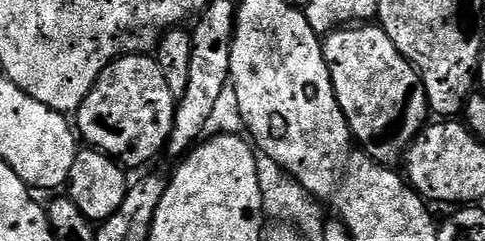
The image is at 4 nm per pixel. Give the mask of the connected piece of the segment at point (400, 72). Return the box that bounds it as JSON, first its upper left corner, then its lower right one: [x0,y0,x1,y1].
[323,26,430,166]

